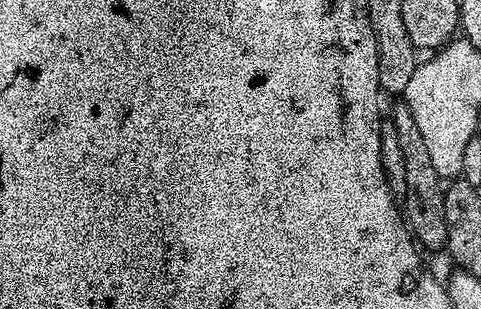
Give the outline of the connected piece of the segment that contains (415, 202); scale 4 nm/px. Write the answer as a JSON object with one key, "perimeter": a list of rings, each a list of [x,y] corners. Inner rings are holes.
{"perimeter":[[[397,102],[394,106],[391,123],[395,126],[395,134],[399,137],[399,146],[403,149],[403,170],[407,177],[403,219],[422,249],[444,249],[447,245],[447,218],[442,177],[435,174],[435,166],[431,166],[431,158],[427,155],[427,145],[423,143],[423,138],[419,134],[419,125],[415,123],[411,110],[404,102]]]}

